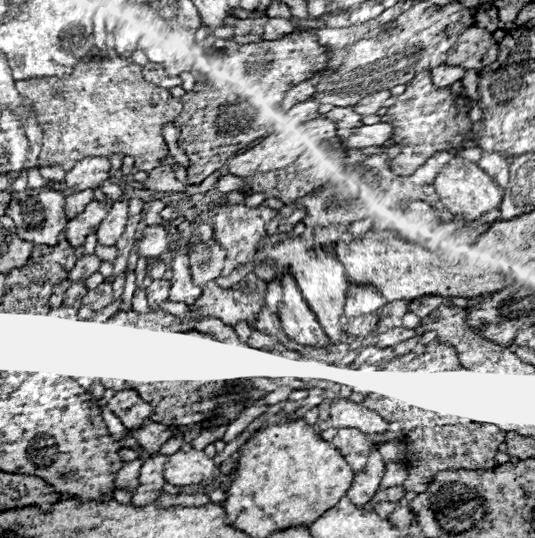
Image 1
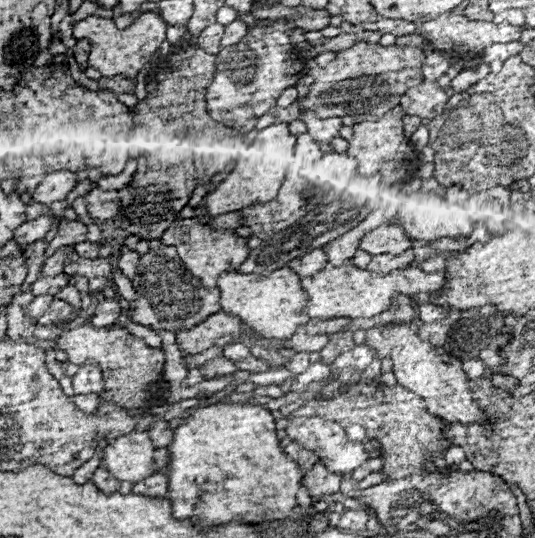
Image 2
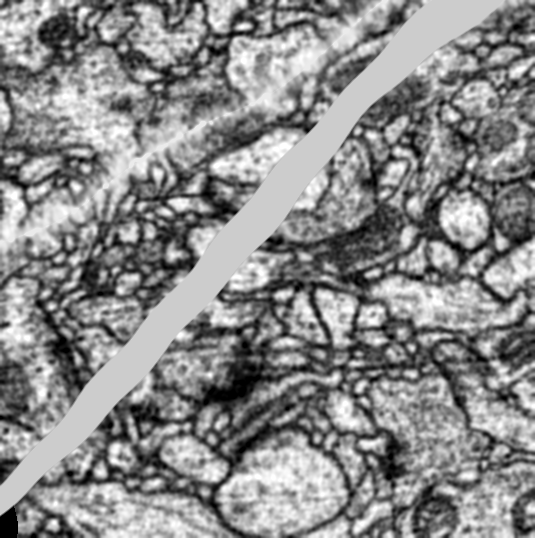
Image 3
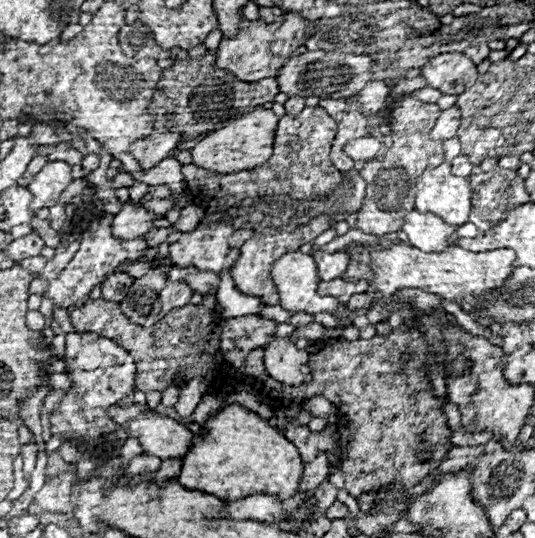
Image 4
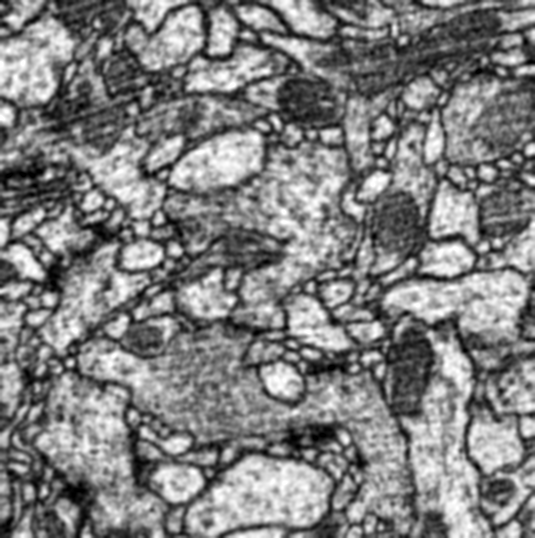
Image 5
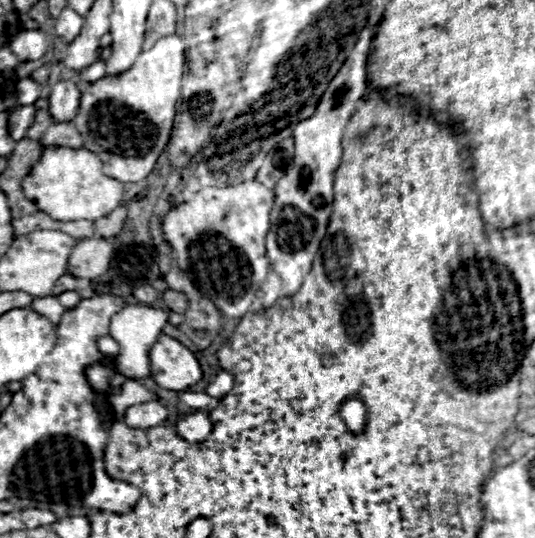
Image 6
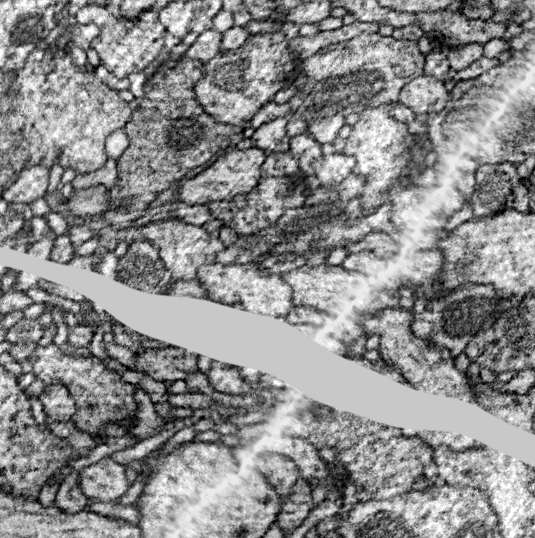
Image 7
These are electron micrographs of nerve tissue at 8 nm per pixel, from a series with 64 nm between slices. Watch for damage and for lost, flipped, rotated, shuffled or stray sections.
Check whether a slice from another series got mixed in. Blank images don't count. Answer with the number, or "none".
6

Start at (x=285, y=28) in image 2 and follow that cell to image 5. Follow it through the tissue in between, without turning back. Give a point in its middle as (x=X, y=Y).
(x=255, y=61)

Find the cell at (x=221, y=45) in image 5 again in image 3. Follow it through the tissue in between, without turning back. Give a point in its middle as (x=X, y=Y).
(x=223, y=7)

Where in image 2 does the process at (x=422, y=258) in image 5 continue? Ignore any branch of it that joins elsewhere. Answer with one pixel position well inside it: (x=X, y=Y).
(x=389, y=240)

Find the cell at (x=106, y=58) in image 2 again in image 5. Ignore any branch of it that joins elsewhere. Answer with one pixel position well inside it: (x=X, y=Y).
(x=182, y=36)

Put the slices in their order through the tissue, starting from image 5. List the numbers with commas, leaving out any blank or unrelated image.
5, 4, 3, 1, 7, 2

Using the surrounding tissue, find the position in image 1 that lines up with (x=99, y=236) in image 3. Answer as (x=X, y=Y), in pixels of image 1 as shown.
(x=132, y=249)

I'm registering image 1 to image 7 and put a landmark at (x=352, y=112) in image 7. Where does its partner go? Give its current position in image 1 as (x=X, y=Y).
(x=392, y=88)

